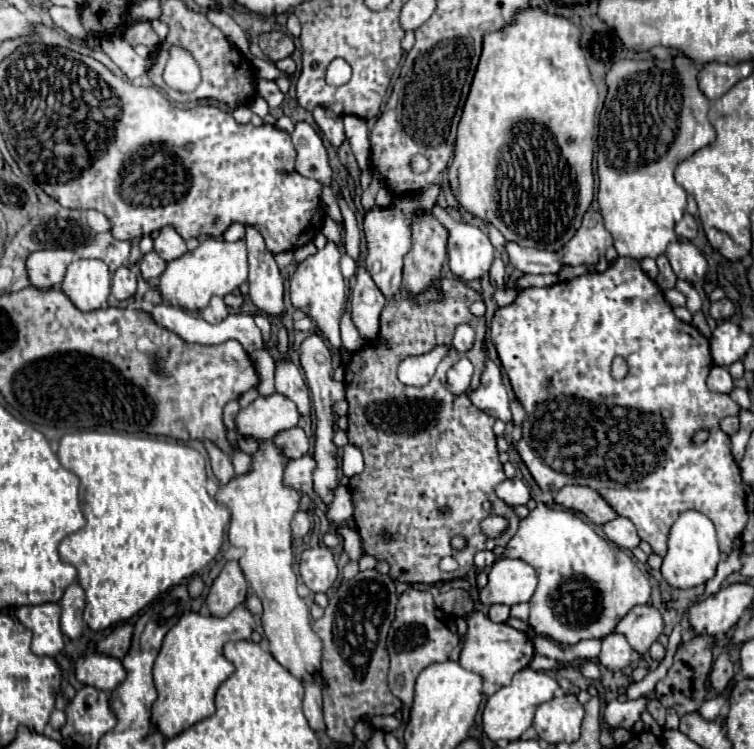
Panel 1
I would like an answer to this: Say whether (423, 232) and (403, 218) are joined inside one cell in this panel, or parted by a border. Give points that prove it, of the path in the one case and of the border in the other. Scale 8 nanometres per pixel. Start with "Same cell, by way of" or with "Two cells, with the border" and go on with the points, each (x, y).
Two cells, with the border (403, 288), (404, 257), (414, 246), (412, 237), (413, 226), (415, 226), (415, 222), (420, 217), (432, 213)

